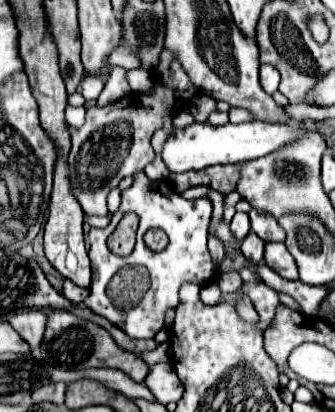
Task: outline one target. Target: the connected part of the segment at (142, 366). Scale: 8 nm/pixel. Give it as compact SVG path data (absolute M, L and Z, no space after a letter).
M53 310L49 314L47 326L45 326L45 336L39 346L39 352L47 364L53 364L61 370L115 368L115 370L127 372L127 376L131 376L137 382L143 382L149 374L149 366L143 362L143 358L139 354L119 348L115 344L115 340L111 338L111 334L103 326L99 326L91 320L85 320L81 316L75 316L67 310Z

